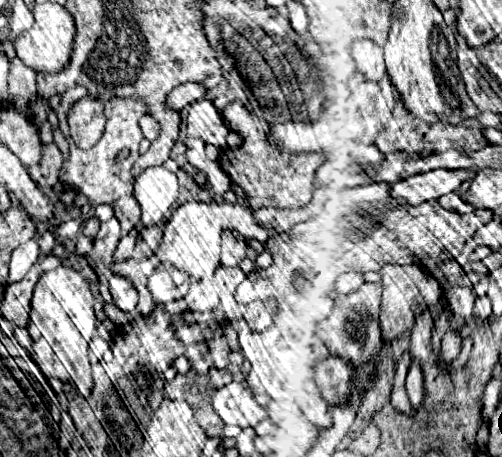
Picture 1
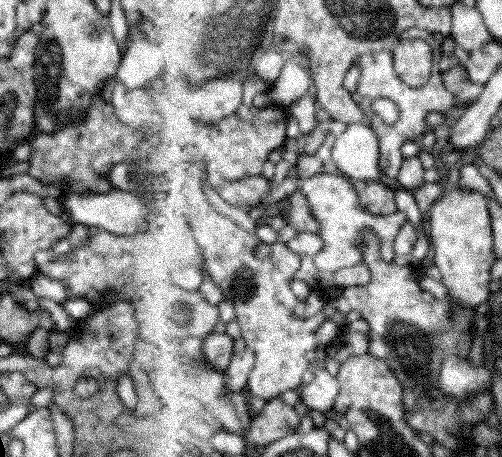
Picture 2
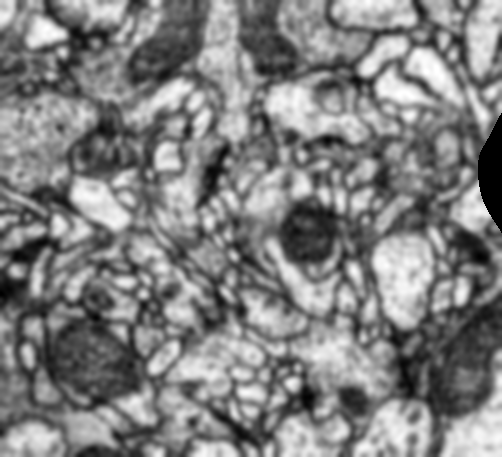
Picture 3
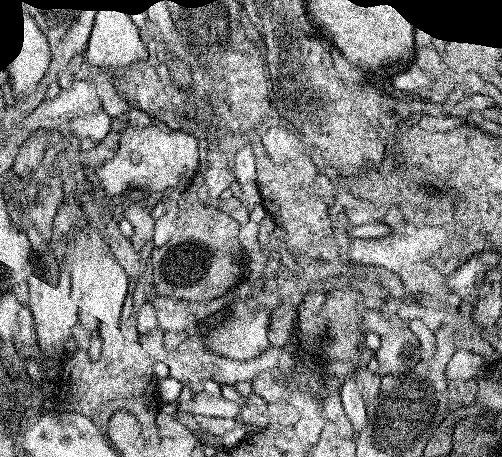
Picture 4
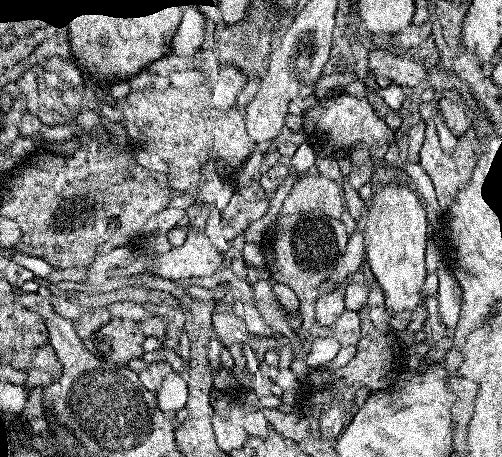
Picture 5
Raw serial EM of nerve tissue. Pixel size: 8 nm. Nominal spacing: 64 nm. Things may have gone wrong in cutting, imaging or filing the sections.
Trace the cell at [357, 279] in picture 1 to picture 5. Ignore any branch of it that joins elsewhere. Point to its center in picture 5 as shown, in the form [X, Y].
[156, 328]

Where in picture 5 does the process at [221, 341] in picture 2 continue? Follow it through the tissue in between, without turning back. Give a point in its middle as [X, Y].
[151, 375]

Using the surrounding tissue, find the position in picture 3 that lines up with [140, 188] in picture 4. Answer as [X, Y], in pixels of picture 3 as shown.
[324, 134]

